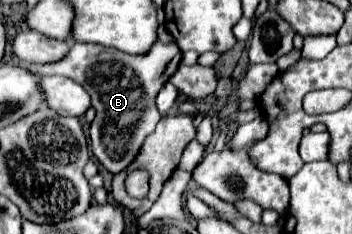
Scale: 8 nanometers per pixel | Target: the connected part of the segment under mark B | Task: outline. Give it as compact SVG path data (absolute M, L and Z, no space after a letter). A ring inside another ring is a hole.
M156 40L150 52L142 56L132 56L98 44L72 44L64 60L52 64L24 64L24 68L34 76L46 76L46 74L68 76L86 88L86 92L92 98L92 106L96 108L96 118L90 124L92 154L108 172L120 172L134 160L144 138L154 132L154 126L160 120L154 98L158 90L176 72L180 60L182 52L180 48L176 48L174 42L164 44ZM112 64L122 68L112 68Z

